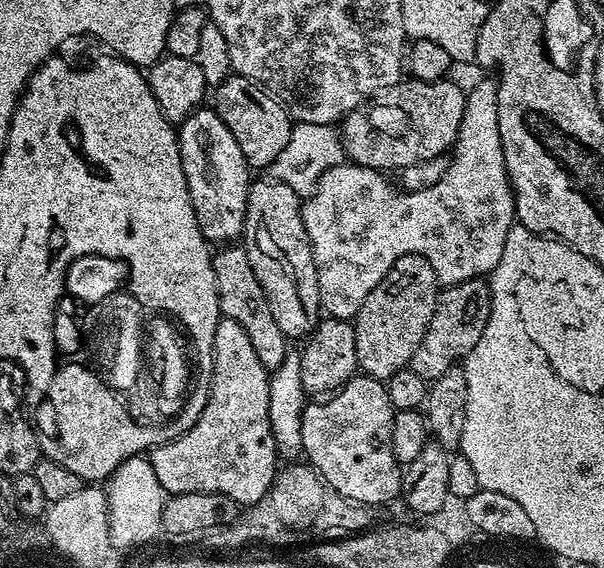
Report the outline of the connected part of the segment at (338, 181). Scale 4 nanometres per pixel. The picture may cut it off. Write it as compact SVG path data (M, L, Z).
M492 80L481 81L473 90L470 88L466 92L463 119L459 123L457 140L453 142L451 161L455 169L446 172L443 179L427 187L427 191L418 193L404 192L395 185L393 189L382 170L352 163L331 167L317 180L316 189L304 198L301 206L301 225L311 243L321 309L328 316L353 319L371 289L387 275L389 268L401 256L422 256L434 269L442 286L458 285L492 274L499 259L503 259L507 231L515 224L513 188L503 159L503 143L499 139L497 126L497 86Z

